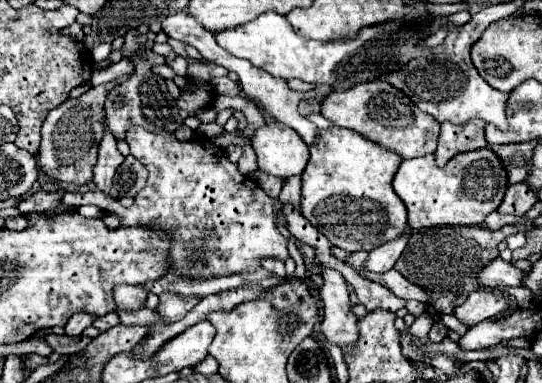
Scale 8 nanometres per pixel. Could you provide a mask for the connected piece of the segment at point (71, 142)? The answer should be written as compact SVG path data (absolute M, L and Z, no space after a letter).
M124 77L114 83L92 87L82 97L66 99L60 107L48 113L42 125L42 145L38 151L38 163L50 179L74 183L74 185L86 185L92 181L92 165L96 163L96 149L102 137L102 125L104 125L104 111L102 111L104 97L108 89L112 89L120 81L124 81Z

